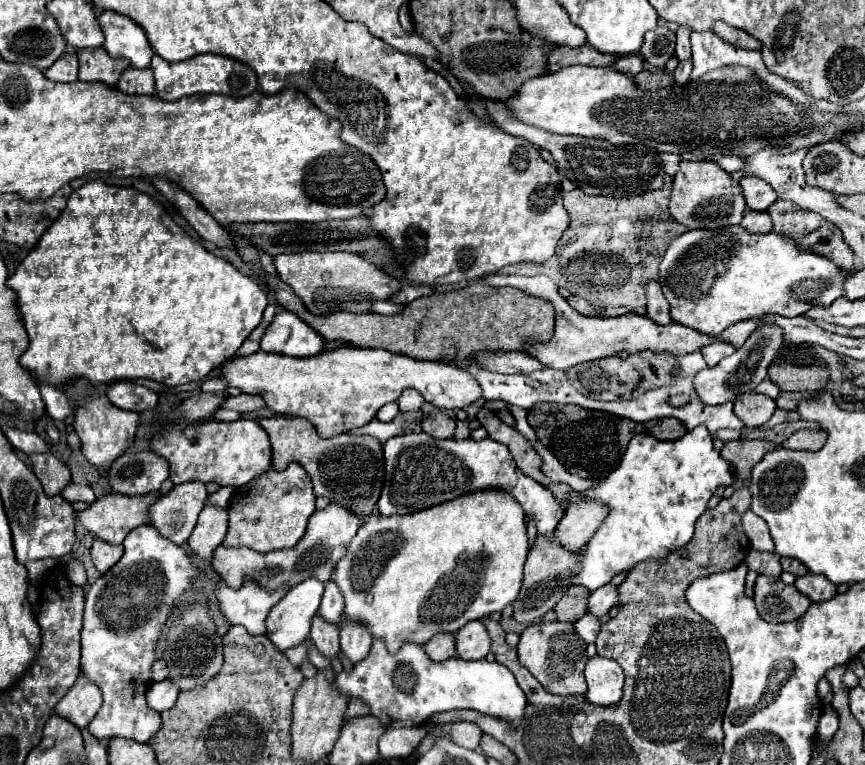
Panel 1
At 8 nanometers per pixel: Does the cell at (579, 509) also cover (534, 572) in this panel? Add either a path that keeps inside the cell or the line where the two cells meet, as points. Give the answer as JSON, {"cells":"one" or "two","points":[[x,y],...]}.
{"cells":"two","points":[[554,533],[554,538],[557,539],[557,541],[561,544],[561,547],[563,547],[563,549],[572,552],[583,551]]}

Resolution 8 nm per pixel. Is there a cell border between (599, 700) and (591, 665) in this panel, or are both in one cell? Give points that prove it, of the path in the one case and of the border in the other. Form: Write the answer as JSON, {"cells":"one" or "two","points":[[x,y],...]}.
{"cells":"one","points":[[604,681]]}

